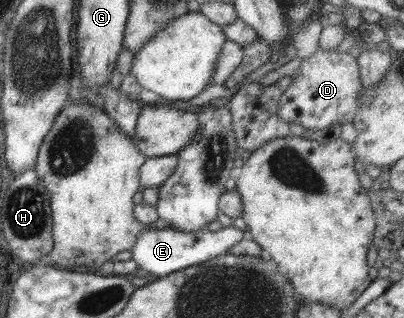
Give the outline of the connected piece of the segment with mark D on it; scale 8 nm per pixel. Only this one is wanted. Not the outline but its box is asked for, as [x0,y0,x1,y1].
[278,46,362,130]

